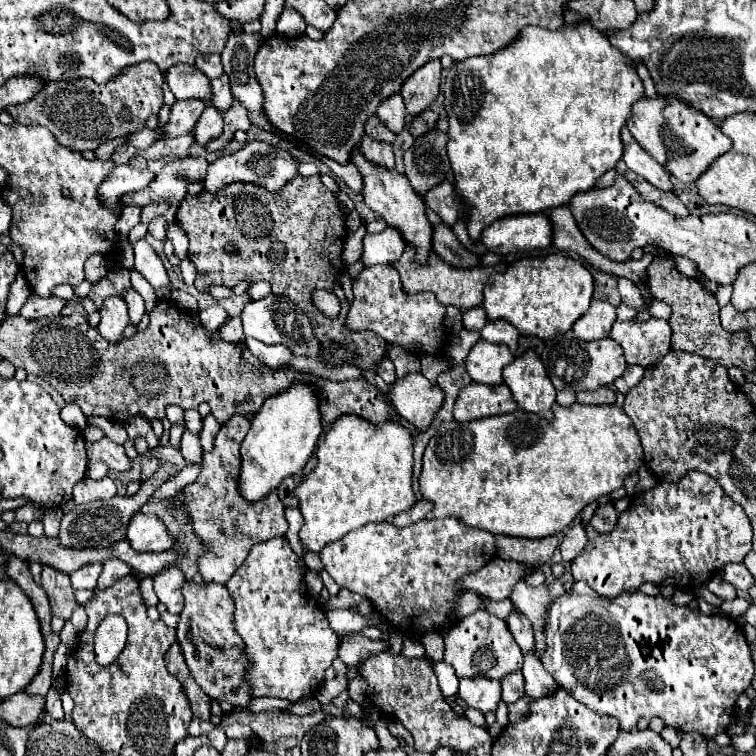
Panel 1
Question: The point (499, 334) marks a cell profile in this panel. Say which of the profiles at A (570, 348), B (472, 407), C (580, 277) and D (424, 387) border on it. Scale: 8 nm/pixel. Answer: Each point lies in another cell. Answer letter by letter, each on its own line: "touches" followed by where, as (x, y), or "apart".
A: apart
B: apart
C: touches (505, 321)
D: apart

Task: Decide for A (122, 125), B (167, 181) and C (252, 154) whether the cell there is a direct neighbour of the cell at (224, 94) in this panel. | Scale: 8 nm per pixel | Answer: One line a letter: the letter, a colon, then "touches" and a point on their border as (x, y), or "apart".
A: apart
B: apart
C: apart

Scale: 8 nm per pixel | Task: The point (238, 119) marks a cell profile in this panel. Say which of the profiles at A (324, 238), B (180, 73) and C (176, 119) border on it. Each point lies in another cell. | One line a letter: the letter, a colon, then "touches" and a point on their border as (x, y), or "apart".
A: apart
B: apart
C: apart

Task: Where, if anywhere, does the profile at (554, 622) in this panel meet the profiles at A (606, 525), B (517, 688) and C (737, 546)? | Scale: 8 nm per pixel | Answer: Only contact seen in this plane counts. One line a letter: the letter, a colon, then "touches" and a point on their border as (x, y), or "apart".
A: apart
B: apart
C: touches (602, 595)

